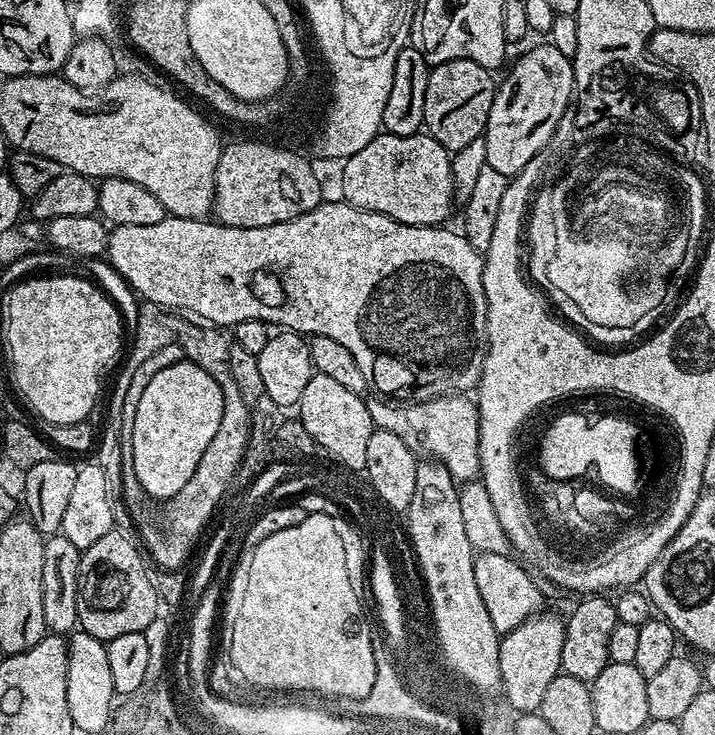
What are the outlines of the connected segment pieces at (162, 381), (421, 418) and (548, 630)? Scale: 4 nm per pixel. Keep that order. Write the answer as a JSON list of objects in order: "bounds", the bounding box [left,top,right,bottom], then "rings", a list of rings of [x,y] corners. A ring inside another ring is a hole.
[{"bounds":[131,358,220,496],"rings":[[[182,358],[176,364],[165,364],[158,374],[154,374],[154,378],[150,378],[150,382],[139,389],[131,415],[136,424],[136,472],[140,472],[140,480],[144,480],[144,488],[148,488],[148,492],[168,496],[168,492],[176,492],[176,488],[192,476],[196,456],[200,456],[200,452],[204,452],[204,444],[212,440],[216,420],[220,420],[220,392],[216,392],[216,384],[204,376],[202,366]]]},{"bounds":[368,394,480,482],"rings":[[[464,394],[434,400],[391,404],[391,399],[368,400],[370,418],[375,427],[390,430],[410,446],[420,458],[437,460],[457,482],[476,480],[480,474],[480,410],[475,399]]]},{"bounds":[500,610,565,713],"rings":[[[549,610],[532,616],[522,626],[503,633],[500,641],[500,683],[508,698],[507,707],[517,713],[535,712],[540,707],[546,686],[561,675],[560,659],[564,641],[565,617],[555,616]]]}]

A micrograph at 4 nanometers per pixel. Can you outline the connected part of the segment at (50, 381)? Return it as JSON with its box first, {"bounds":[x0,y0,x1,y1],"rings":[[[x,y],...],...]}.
{"bounds":[3,274,126,424],"rings":[[[41,274],[35,278],[21,280],[19,284],[13,284],[11,288],[3,293],[4,296],[4,340],[8,343],[8,356],[12,359],[12,372],[16,375],[14,384],[20,387],[22,395],[28,399],[28,404],[41,416],[44,424],[73,424],[82,422],[91,417],[91,412],[96,408],[96,399],[100,396],[100,375],[104,367],[120,352],[120,339],[126,331],[125,325],[120,319],[120,311],[113,304],[104,289],[97,286],[93,281],[83,275],[68,276],[72,274]]]}

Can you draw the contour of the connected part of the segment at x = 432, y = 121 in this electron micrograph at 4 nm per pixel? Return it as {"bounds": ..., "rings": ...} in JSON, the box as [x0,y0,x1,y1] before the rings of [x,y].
{"bounds":[424,60,497,154],"rings":[[[451,60],[445,64],[437,64],[429,71],[426,82],[426,106],[424,107],[424,128],[427,135],[433,136],[450,154],[461,152],[470,142],[481,139],[484,127],[490,118],[490,106],[496,97],[497,81],[492,81],[493,73],[489,69],[478,66],[478,62],[469,60]]]}

